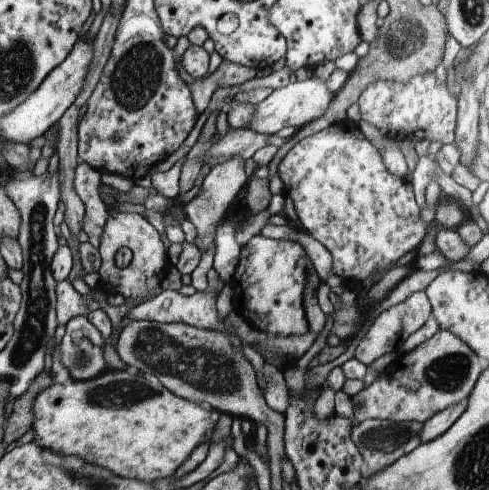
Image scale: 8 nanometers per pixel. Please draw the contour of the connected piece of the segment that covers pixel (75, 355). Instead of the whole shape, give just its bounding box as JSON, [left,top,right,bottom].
[59,314,106,380]

